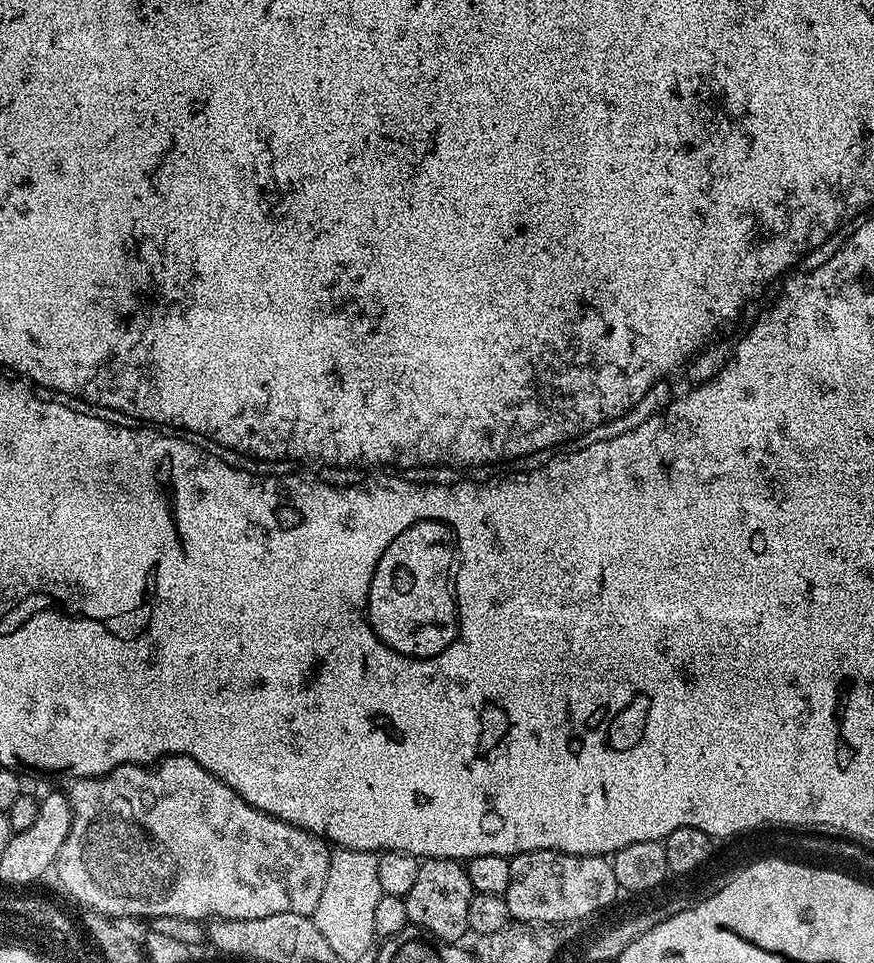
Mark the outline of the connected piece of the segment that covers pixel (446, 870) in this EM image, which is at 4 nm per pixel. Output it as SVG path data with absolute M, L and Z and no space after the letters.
M425 859L410 894L402 899L409 925L441 942L460 942L469 931L468 915L473 895L467 867L461 861Z

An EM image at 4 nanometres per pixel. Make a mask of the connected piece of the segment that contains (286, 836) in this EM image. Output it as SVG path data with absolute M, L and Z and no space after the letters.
M165 756L155 766L145 766L142 764L123 764L108 773L107 776L85 776L77 779L76 784L72 788L72 792L67 793L68 801L72 807L72 821L70 822L70 834L66 834L66 842L62 846L59 856L56 858L54 865L54 876L60 879L60 884L77 900L78 903L84 904L85 909L93 912L103 913L108 917L131 917L143 918L145 916L149 921L154 918L190 918L191 920L207 921L209 918L218 920L249 920L250 918L266 918L270 914L286 914L293 912L294 914L302 914L303 916L311 916L318 906L318 898L322 898L322 886L326 886L326 874L330 870L330 848L321 837L316 836L312 832L307 832L301 828L295 828L292 824L282 822L278 818L268 816L262 810L258 810L254 806L250 806L246 801L237 794L233 788L226 786L226 782L222 782L218 778L214 778L214 774L207 772L202 766L198 766L198 762L194 762L188 756Z

